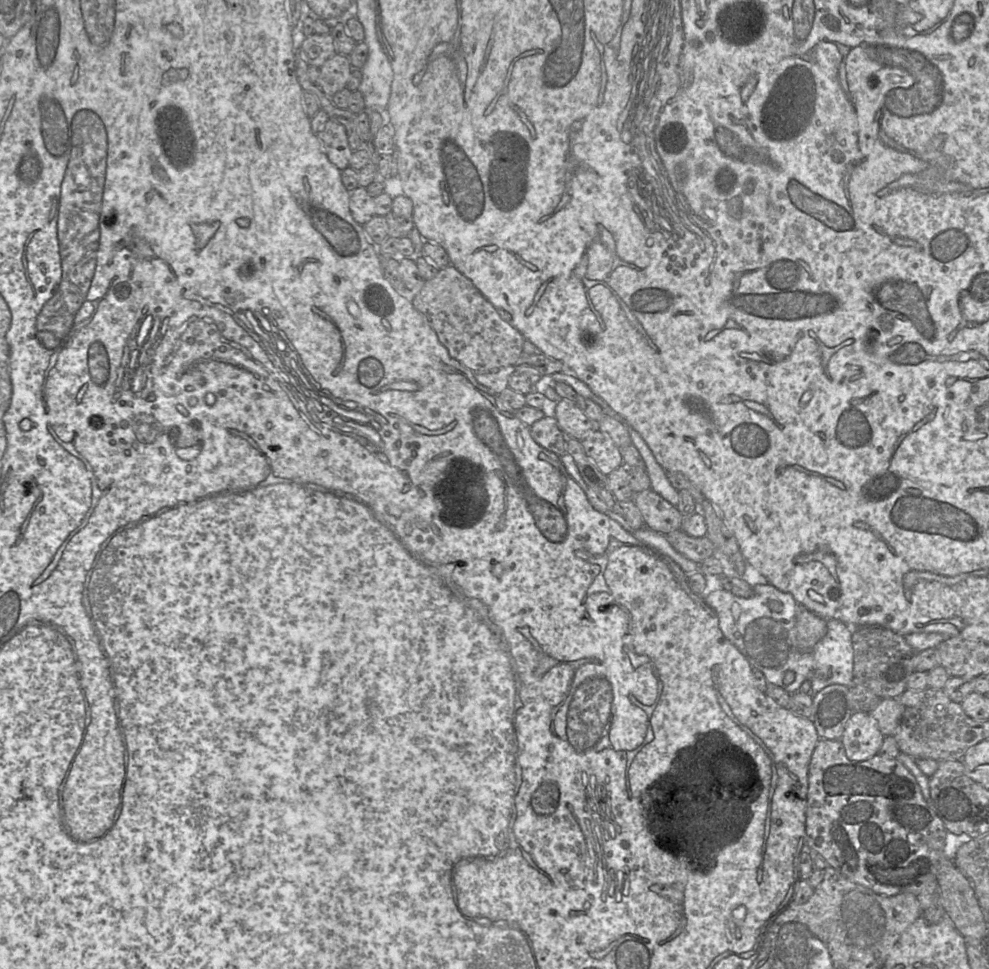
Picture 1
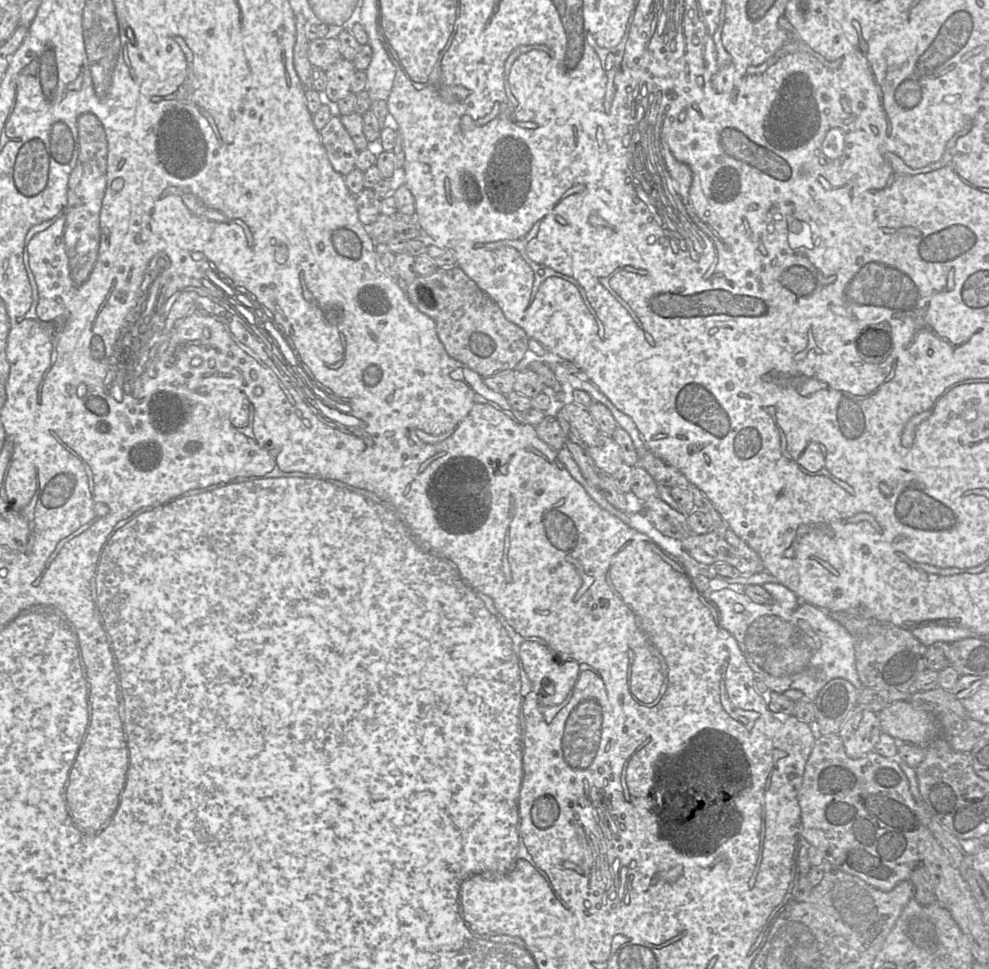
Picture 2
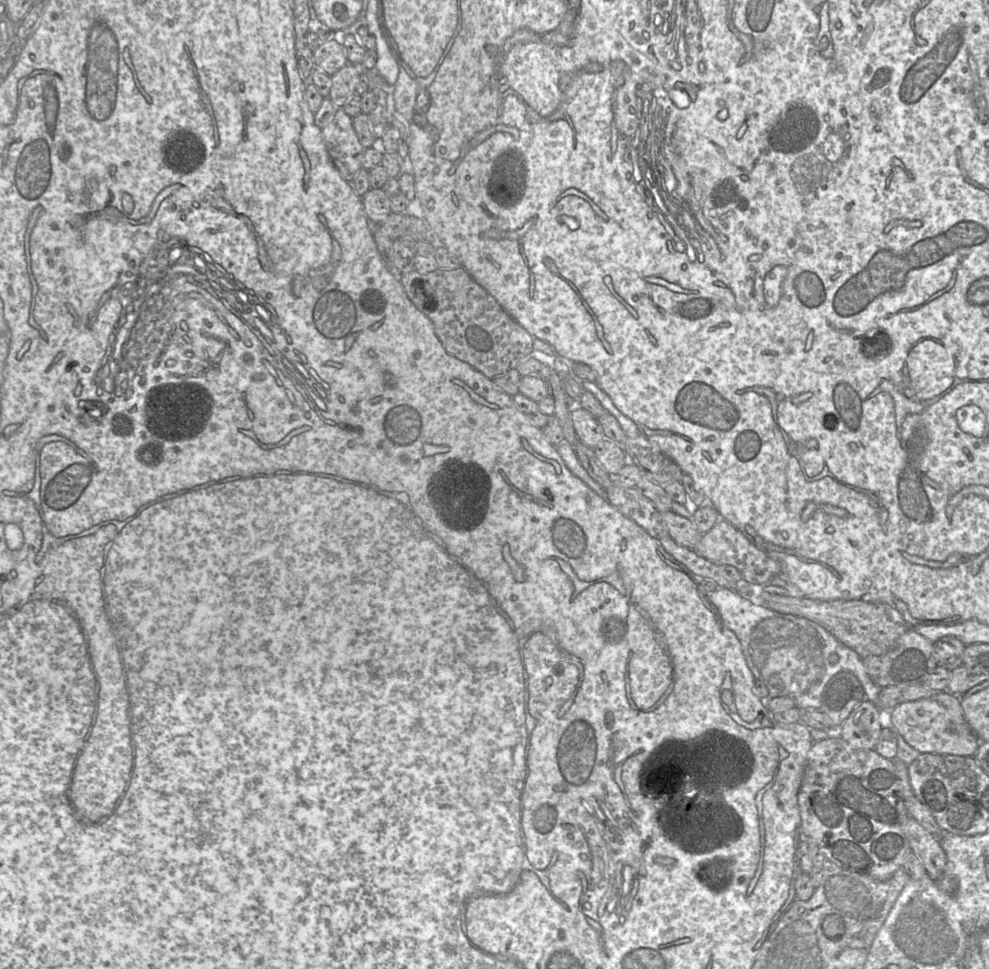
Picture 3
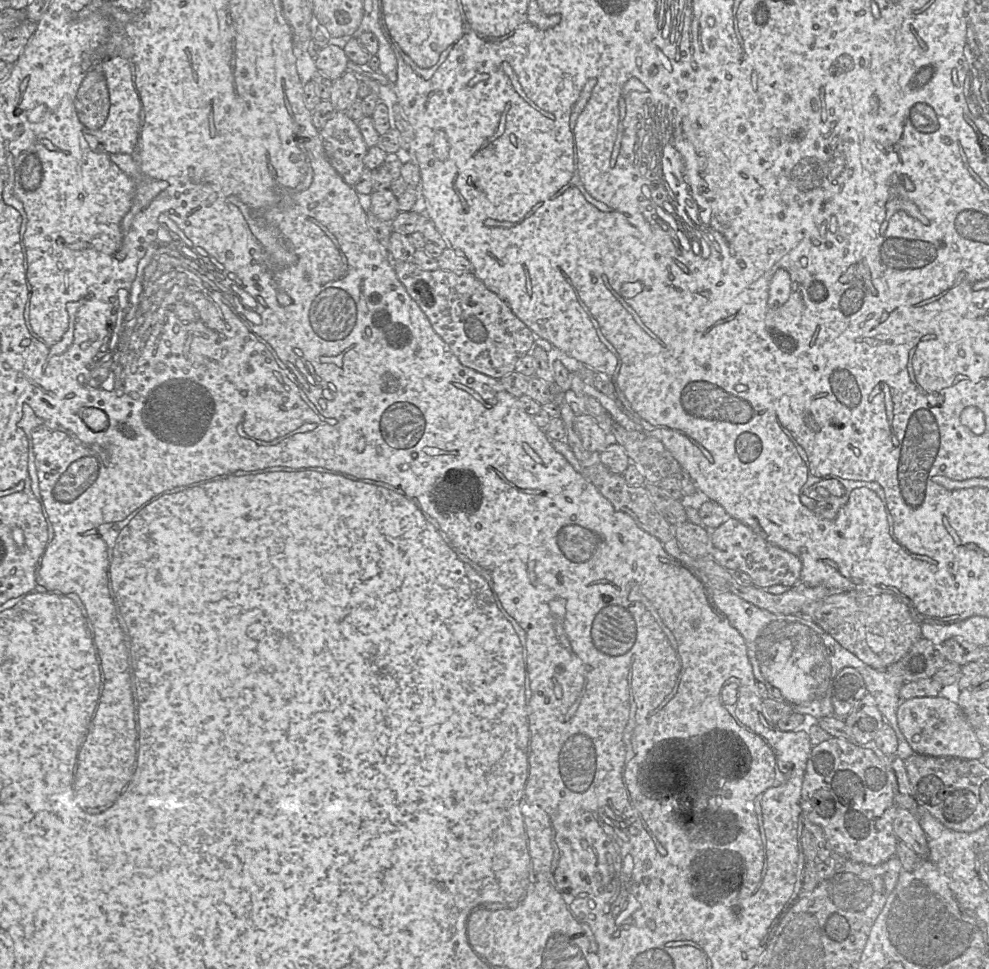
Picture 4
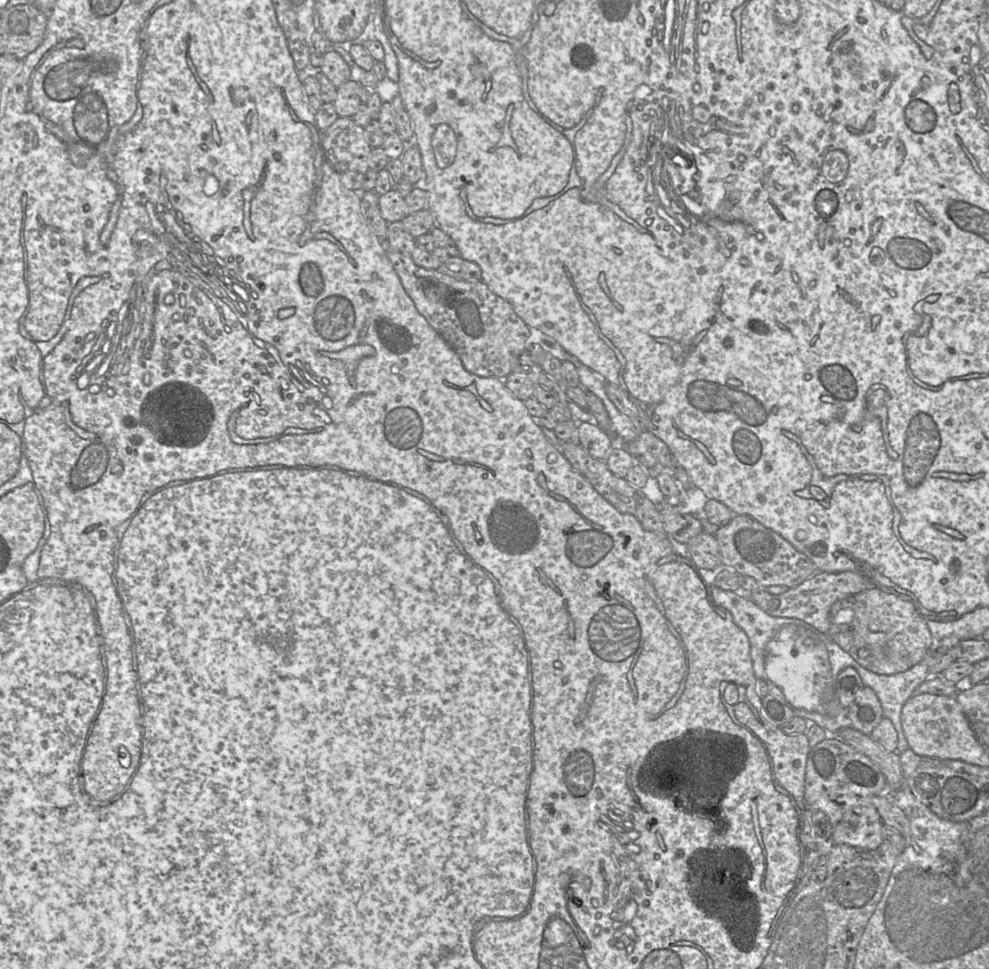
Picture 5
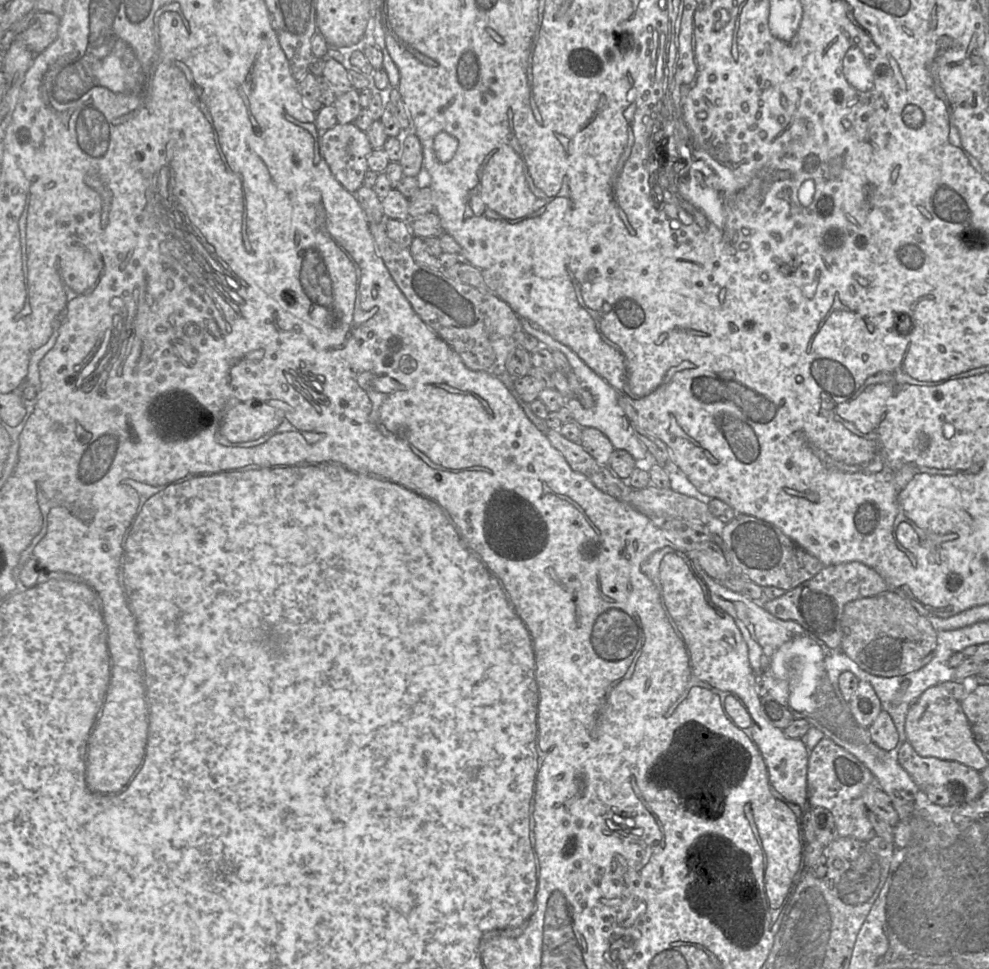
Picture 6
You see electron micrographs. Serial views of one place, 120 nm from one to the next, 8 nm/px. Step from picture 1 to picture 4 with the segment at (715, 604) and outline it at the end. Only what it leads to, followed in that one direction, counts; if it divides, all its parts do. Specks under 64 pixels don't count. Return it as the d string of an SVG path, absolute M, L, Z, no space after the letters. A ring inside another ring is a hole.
M731 592L713 593L713 601L727 616L731 626L737 629L744 638L748 658L756 680L759 682L769 682L772 686L776 687L784 696L786 702L793 705L793 712L800 712L808 718L834 716L831 702L832 680L842 669L852 667L862 675L867 691L874 697L886 723L892 727L896 736L903 735L897 721L897 709L901 703L899 692L904 684L900 678L891 676L886 670L876 670L868 666L853 653L843 648L832 636L806 616L774 614L753 605Z

